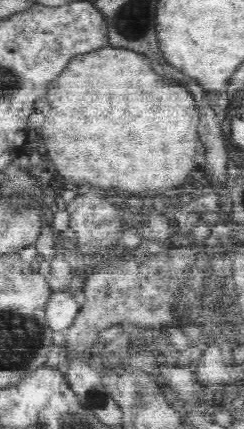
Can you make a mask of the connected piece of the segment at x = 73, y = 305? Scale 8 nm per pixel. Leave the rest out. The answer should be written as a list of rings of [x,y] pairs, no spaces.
[[[61,290],[52,293],[52,299],[48,303],[48,320],[49,325],[54,331],[65,333],[69,329],[75,318],[79,315],[81,308],[84,306],[81,301],[86,299],[77,299],[69,290]]]

